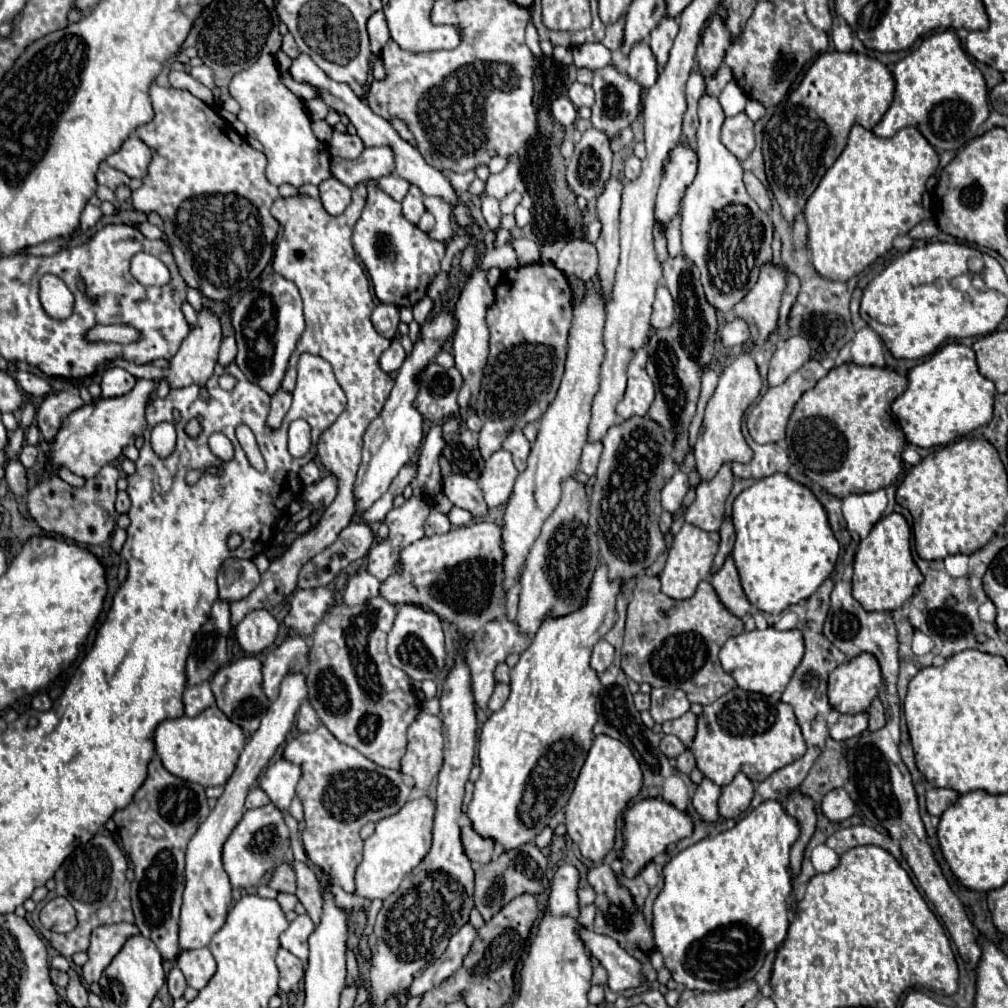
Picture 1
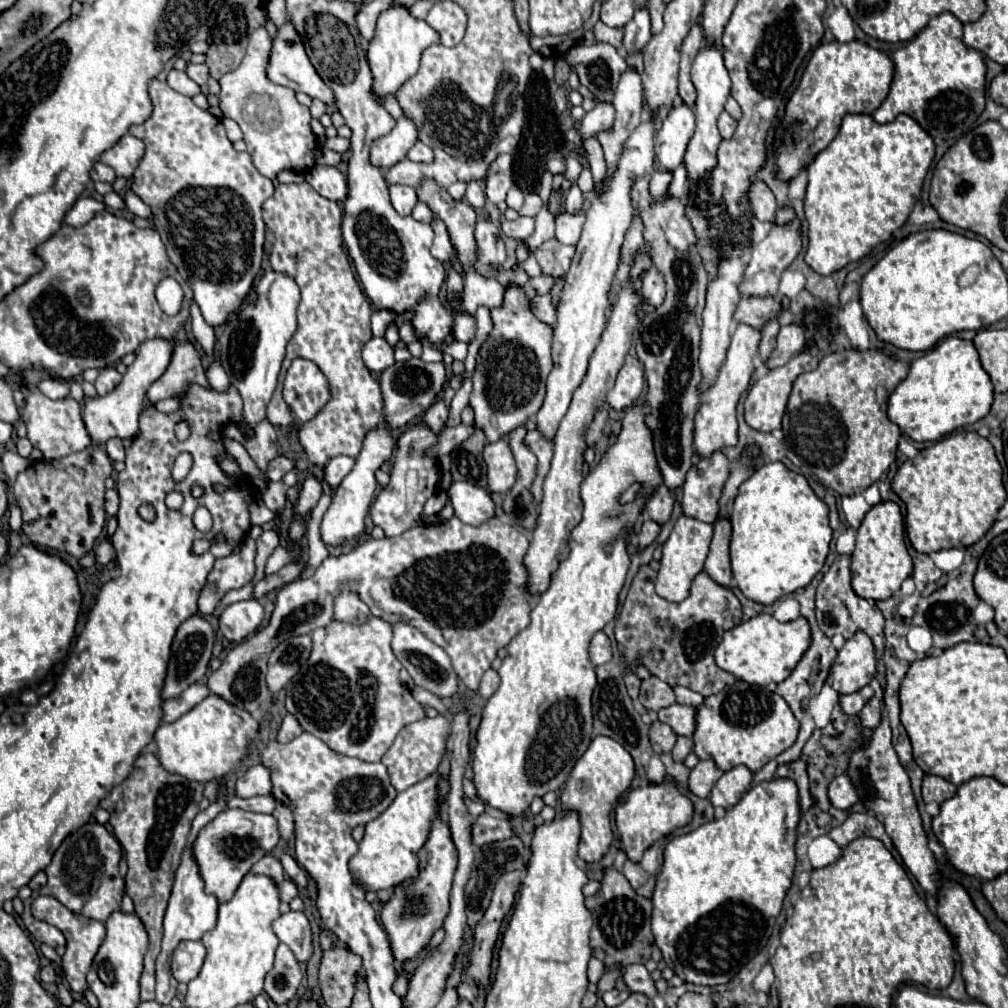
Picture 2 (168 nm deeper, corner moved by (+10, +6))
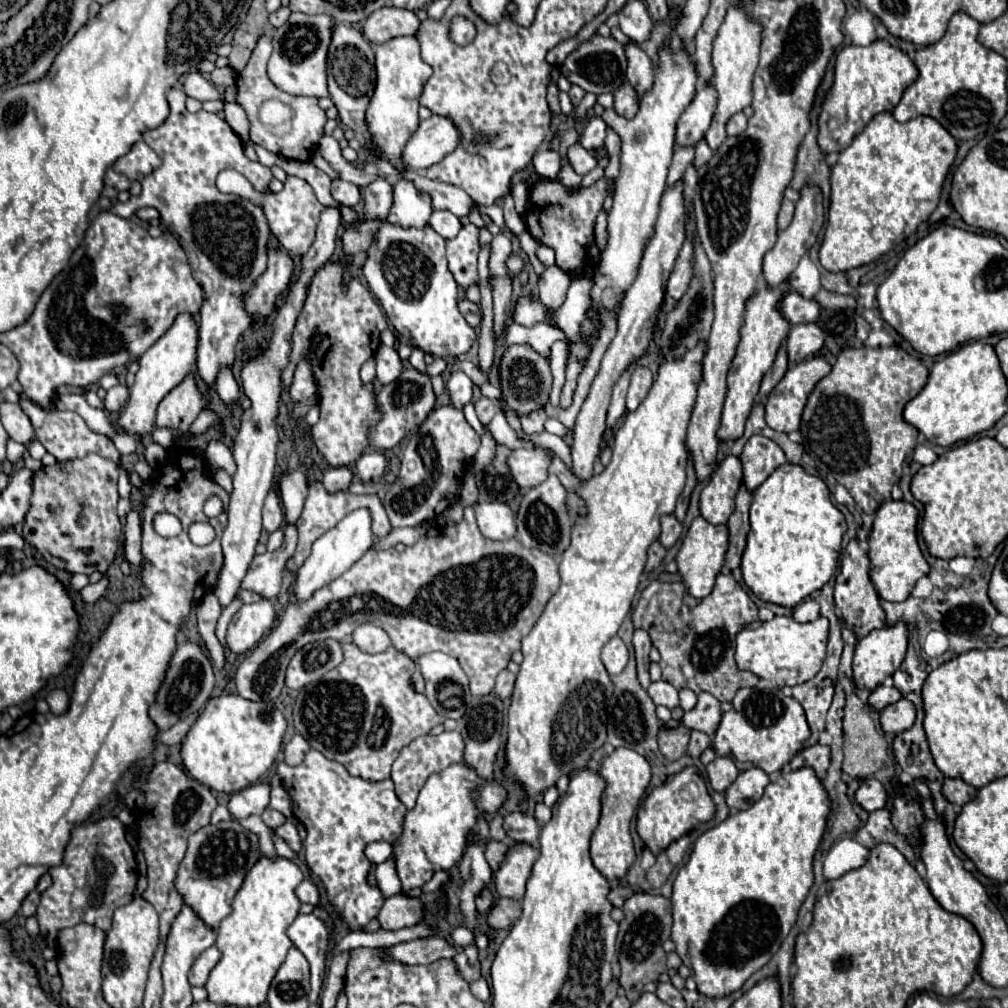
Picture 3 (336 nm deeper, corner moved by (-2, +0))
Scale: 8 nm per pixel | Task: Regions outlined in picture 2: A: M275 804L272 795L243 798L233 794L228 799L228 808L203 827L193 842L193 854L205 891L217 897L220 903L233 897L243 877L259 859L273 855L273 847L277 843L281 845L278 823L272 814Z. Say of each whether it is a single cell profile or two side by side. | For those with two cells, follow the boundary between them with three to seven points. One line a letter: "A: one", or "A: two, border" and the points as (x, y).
A: two, border (228, 808), (240, 807), (246, 810), (271, 814)

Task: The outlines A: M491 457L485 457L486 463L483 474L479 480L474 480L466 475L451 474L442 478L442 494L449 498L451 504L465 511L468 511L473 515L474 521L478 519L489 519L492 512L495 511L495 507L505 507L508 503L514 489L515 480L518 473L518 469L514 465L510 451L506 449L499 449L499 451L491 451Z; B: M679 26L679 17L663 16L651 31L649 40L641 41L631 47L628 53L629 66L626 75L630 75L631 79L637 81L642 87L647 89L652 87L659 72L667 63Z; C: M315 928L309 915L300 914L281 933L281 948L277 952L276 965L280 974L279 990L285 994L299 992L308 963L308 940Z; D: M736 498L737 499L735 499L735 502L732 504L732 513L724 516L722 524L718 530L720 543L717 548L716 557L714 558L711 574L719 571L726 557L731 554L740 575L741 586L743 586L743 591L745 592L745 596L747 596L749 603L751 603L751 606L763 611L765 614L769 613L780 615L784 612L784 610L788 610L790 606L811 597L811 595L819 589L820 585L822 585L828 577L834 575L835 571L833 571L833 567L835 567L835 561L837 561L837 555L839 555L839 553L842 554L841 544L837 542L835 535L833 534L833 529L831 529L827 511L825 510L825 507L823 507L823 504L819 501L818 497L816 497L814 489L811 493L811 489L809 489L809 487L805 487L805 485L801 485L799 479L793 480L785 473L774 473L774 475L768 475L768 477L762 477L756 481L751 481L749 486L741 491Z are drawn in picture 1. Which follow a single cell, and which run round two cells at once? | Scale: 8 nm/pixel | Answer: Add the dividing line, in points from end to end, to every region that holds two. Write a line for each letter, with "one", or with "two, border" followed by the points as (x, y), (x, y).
A: two, border (477, 481), (486, 505), (491, 512)
B: two, border (648, 40), (648, 45), (656, 59), (658, 72)
C: two, border (281, 948), (286, 948), (305, 964)
D: two, border (730, 514), (735, 533), (730, 553)

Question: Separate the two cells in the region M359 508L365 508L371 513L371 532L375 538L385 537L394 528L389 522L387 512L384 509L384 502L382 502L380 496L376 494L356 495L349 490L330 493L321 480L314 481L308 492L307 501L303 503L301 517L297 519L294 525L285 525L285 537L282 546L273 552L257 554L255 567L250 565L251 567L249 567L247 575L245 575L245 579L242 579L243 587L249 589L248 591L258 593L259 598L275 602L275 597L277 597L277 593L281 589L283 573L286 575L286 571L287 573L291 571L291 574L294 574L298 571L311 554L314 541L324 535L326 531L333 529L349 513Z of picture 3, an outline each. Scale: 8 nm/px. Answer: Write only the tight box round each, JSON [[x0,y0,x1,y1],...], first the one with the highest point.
[[286,480,394,574],[243,524,298,602]]

